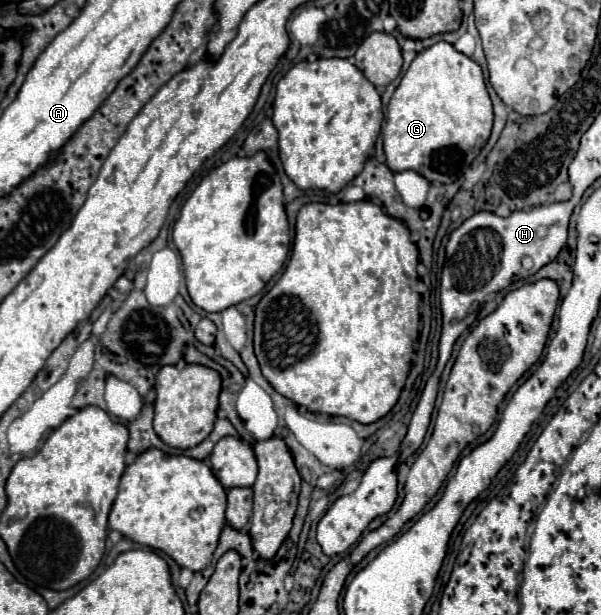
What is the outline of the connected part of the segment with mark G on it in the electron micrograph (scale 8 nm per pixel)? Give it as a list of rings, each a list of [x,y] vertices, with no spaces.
[[[438,42],[422,50],[410,64],[400,86],[392,94],[381,128],[385,164],[392,172],[414,170],[430,182],[456,182],[484,148],[492,130],[492,102],[486,92],[480,66],[454,50],[448,42]]]

